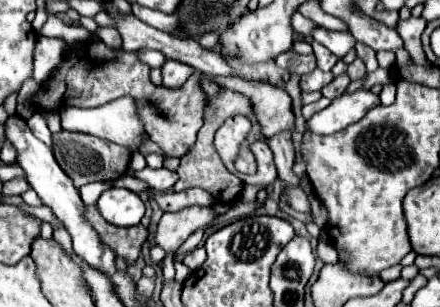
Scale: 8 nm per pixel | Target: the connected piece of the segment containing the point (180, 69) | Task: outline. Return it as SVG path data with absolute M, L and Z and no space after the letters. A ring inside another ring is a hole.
M167 60L161 70L163 70L163 86L167 86L171 90L183 86L185 80L193 74L193 70L187 64L179 64L175 60Z

